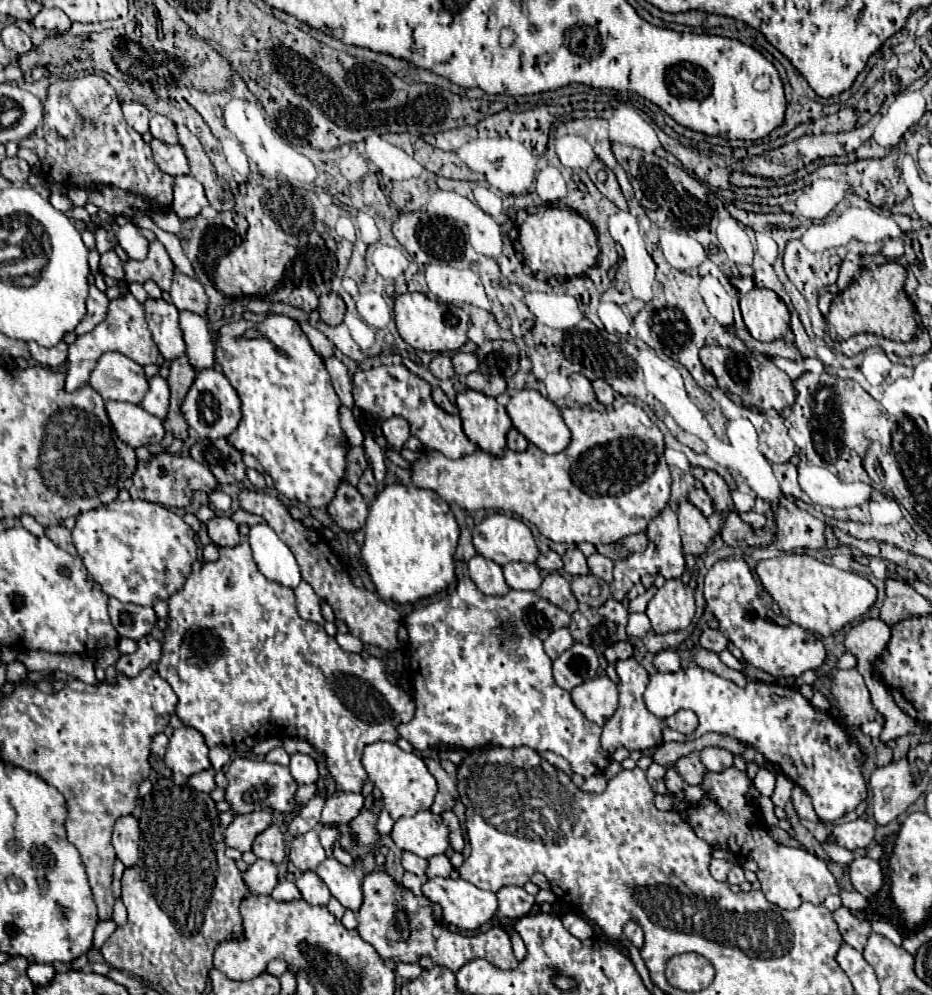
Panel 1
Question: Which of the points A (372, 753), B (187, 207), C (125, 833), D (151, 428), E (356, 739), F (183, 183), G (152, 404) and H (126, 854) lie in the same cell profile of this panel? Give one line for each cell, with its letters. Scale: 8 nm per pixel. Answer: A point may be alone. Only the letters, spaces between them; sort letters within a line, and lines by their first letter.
A
B F
C H
D
E
G

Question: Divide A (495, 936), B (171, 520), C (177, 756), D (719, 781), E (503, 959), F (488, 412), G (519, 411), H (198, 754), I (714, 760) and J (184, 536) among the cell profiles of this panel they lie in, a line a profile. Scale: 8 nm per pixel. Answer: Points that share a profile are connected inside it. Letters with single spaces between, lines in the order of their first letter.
A E
B J
C H
D
F
G
I

